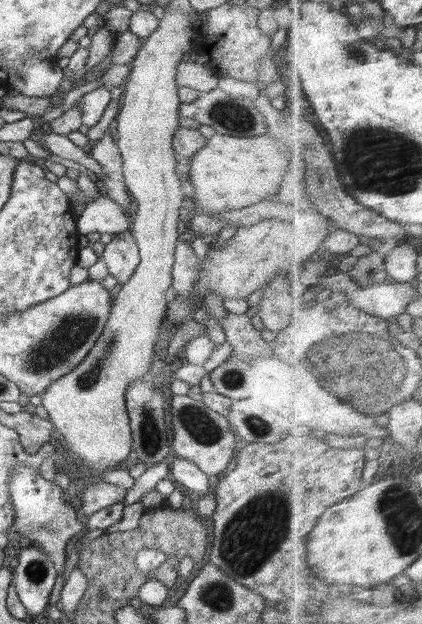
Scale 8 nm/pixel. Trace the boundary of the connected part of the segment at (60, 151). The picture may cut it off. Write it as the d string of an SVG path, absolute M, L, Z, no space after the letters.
M34 128L32 135L37 135L42 140L44 144L50 149L51 154L56 154L56 156L61 156L62 158L68 158L68 160L74 160L92 170L98 178L106 178L106 172L101 167L101 164L97 164L95 158L91 153L86 153L83 148L76 146L69 138L66 138L66 135L54 134L52 131L42 133L38 131L37 128Z

